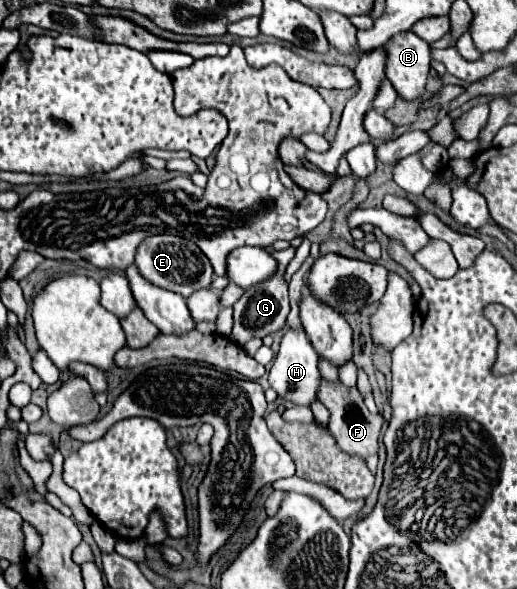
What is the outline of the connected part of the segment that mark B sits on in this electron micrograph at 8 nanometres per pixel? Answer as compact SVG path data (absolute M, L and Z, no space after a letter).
M402 31L386 43L386 51L386 77L396 93L406 101L420 99L428 83L430 45L412 31Z

